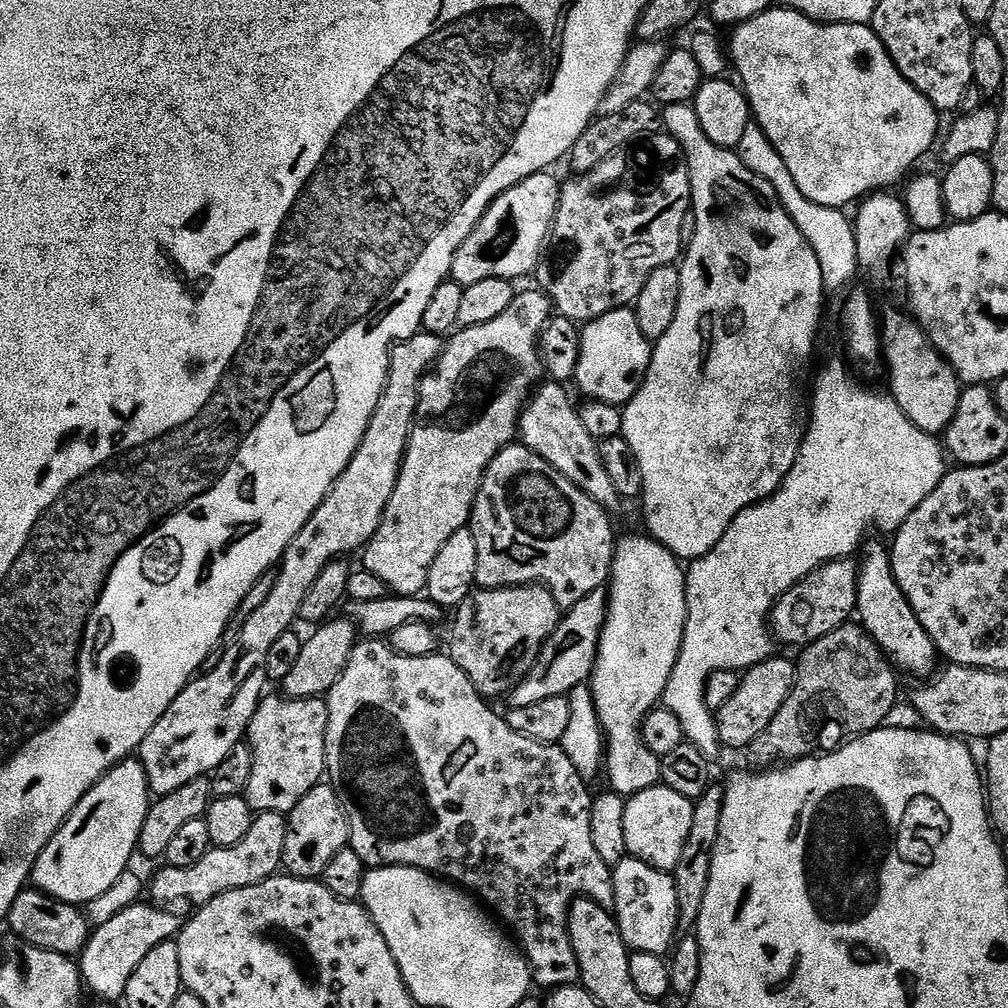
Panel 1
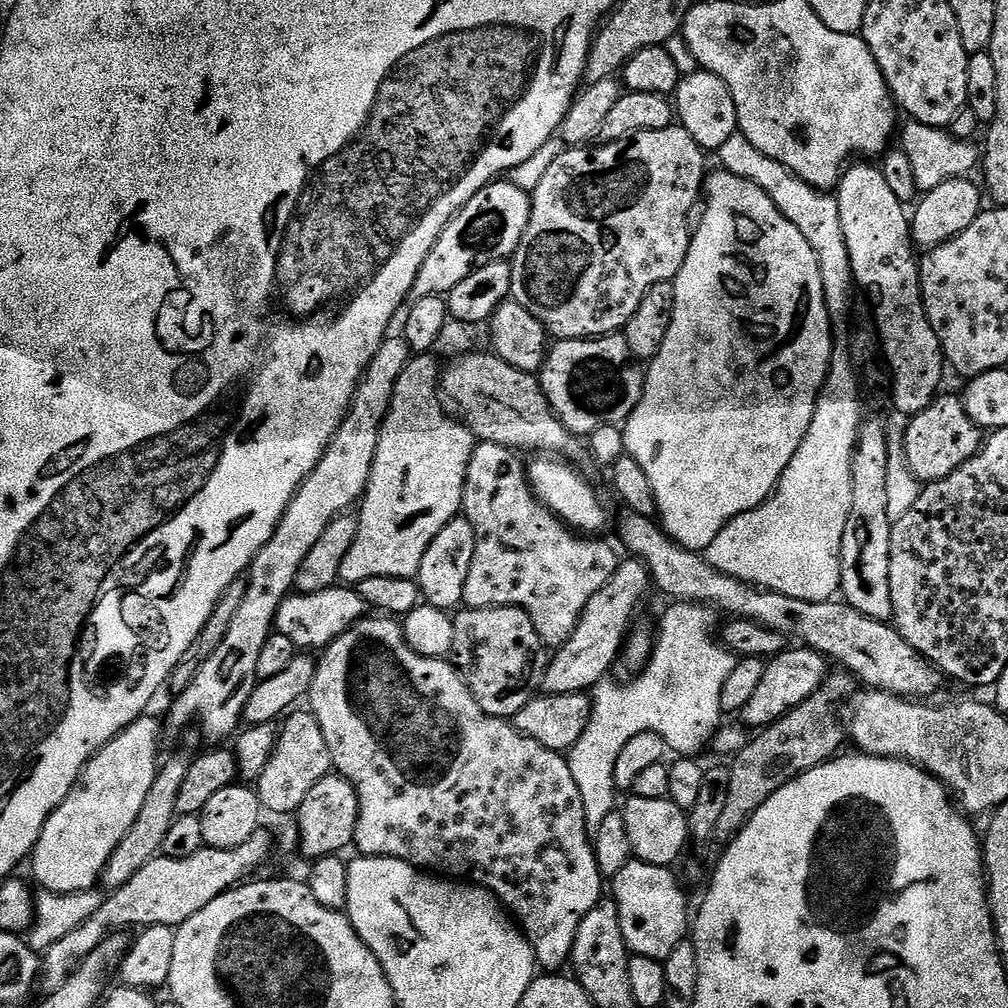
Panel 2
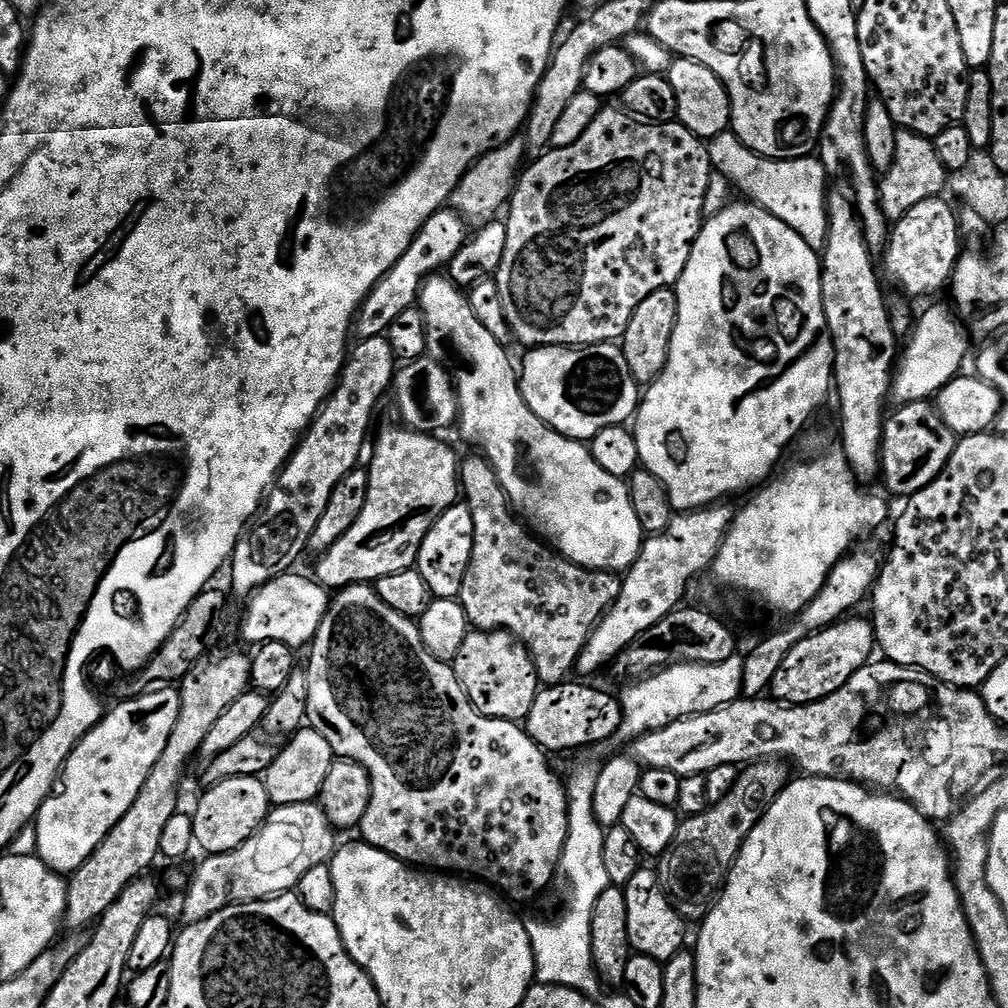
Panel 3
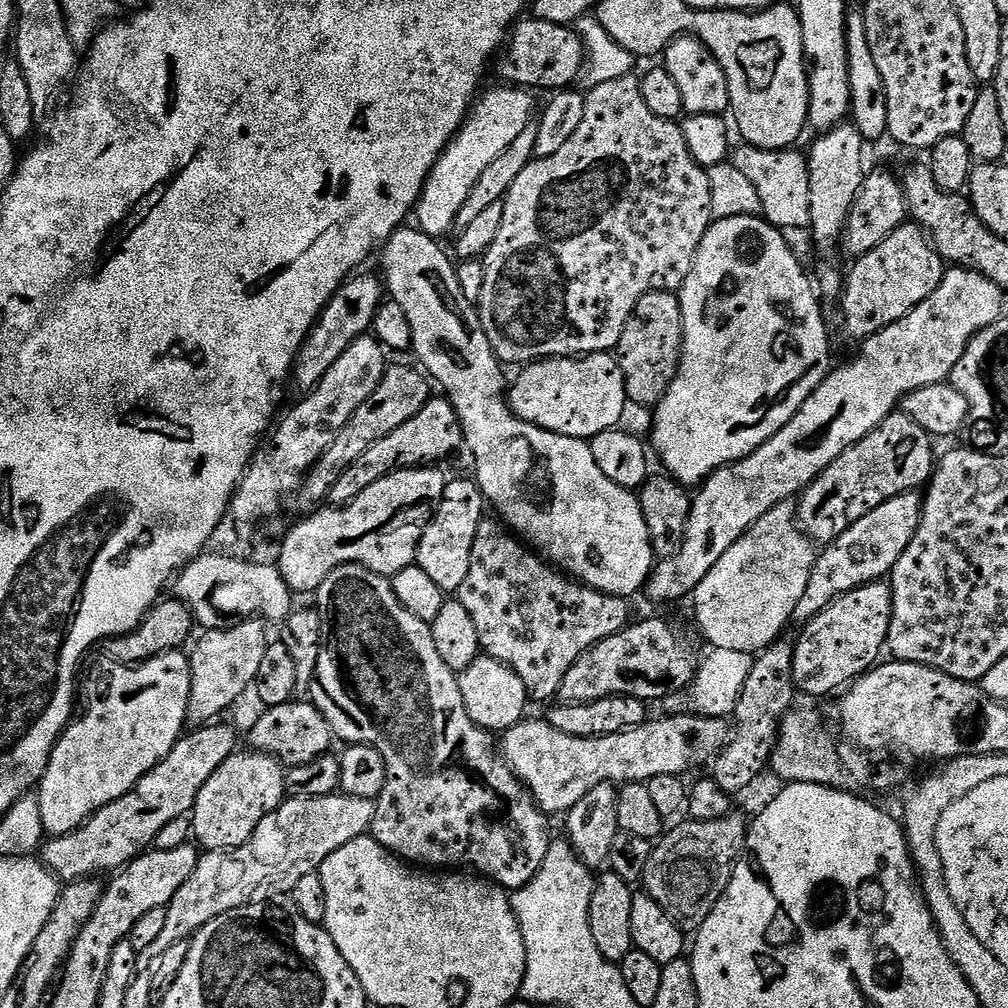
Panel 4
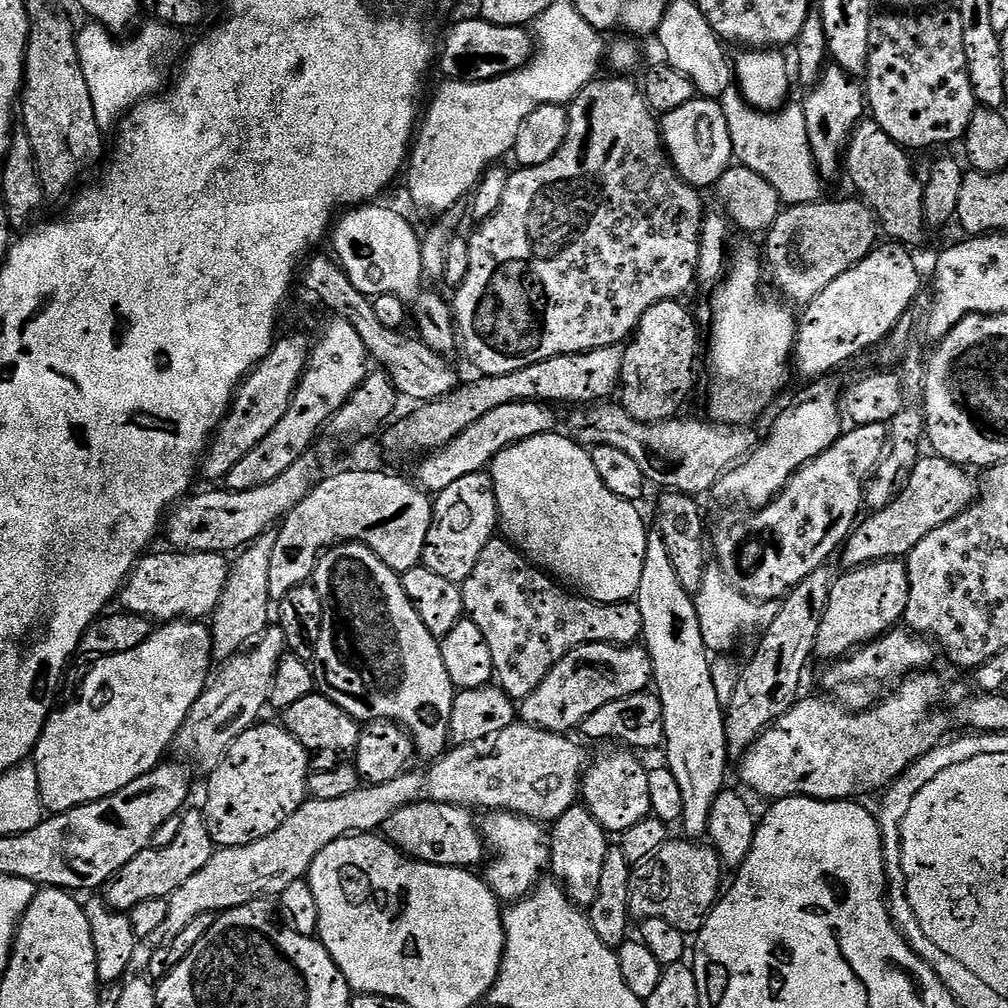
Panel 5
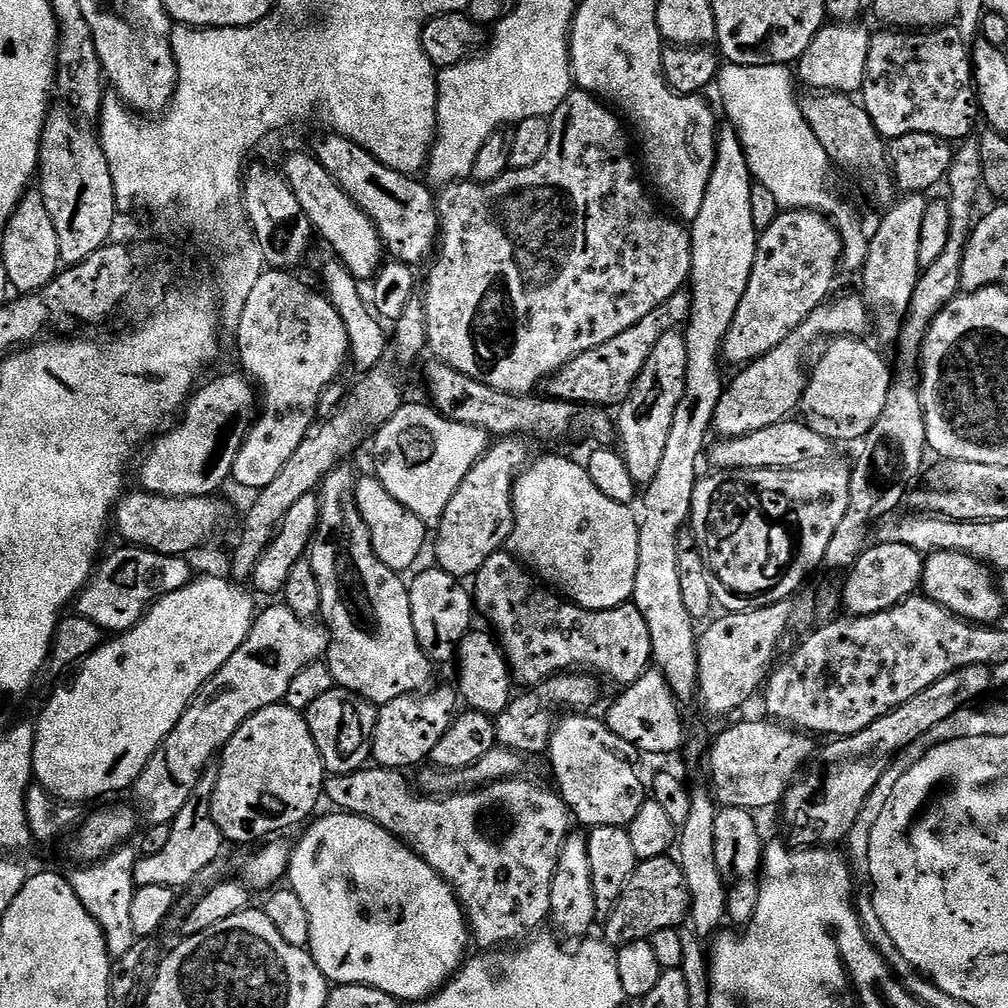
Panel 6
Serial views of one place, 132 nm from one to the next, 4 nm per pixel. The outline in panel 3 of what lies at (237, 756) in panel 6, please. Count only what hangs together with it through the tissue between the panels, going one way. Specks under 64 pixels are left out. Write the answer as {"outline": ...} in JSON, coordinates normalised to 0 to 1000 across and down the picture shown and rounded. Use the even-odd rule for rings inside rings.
{"outline":[[[259,771],[224,772],[224,776],[209,779],[205,785],[195,796],[194,806],[189,807],[192,837],[202,847],[227,845],[240,839],[240,835],[257,825],[258,818],[266,812],[268,795]]]}

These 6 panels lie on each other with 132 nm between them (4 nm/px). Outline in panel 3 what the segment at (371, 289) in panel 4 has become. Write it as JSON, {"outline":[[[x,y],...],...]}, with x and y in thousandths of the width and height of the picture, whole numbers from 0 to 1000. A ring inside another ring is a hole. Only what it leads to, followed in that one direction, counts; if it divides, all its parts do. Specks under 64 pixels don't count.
{"outline":[[[438,208],[430,212],[422,222],[417,225],[417,230],[407,240],[407,244],[403,248],[403,252],[399,252],[399,256],[395,256],[395,260],[391,260],[391,264],[386,270],[380,274],[369,285],[369,291],[361,298],[356,310],[353,311],[351,318],[351,329],[357,337],[366,337],[372,333],[382,332],[387,323],[387,319],[391,319],[391,315],[395,315],[395,312],[399,312],[399,308],[410,305],[414,301],[417,293],[417,285],[421,282],[426,274],[436,271],[450,256],[450,252],[454,252],[454,248],[461,240],[462,229],[460,230],[461,219],[457,217],[451,209]]]}

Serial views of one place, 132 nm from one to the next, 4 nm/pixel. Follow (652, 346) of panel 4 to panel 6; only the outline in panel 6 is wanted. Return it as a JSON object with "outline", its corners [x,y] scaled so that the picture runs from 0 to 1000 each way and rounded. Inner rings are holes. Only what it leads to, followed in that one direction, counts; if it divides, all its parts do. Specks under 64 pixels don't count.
{"outline":[[[668,327],[657,331],[625,391],[614,402],[613,444],[621,458],[621,466],[625,466],[625,474],[629,474],[633,482],[649,478],[649,470],[653,470],[653,461],[657,459],[657,449],[661,447],[665,432],[665,422],[669,419],[669,407],[673,407],[677,387],[681,387],[682,362],[678,328]]]}

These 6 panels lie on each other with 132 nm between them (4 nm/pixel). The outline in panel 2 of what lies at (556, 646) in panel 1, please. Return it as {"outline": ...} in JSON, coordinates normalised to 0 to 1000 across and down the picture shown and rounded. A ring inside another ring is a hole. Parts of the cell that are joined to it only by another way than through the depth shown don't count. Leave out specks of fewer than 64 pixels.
{"outline":[[[619,554],[614,557],[601,581],[581,597],[581,605],[575,610],[569,629],[561,639],[551,644],[550,650],[540,664],[539,686],[543,688],[569,688],[583,687],[598,671],[608,665],[607,658],[613,655],[617,644],[628,622],[627,614],[645,584],[643,563],[630,554]]]}

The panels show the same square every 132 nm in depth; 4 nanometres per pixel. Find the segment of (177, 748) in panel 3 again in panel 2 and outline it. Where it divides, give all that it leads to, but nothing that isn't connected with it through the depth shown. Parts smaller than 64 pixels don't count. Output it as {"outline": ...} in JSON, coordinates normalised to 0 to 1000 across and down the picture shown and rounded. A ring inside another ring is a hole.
{"outline":[[[189,749],[171,750],[167,755],[165,754],[158,759],[153,772],[153,780],[149,780],[149,788],[145,788],[145,796],[141,796],[141,805],[137,808],[137,812],[133,812],[133,819],[129,819],[129,823],[125,823],[125,831],[121,831],[121,835],[117,835],[113,847],[105,855],[101,870],[104,882],[114,883],[125,879],[125,875],[129,875],[129,871],[133,871],[133,867],[137,867],[137,863],[141,863],[141,859],[145,859],[145,855],[160,848],[166,824],[176,812],[177,788],[181,785],[181,776],[185,772],[185,768],[188,768],[191,751]]]}

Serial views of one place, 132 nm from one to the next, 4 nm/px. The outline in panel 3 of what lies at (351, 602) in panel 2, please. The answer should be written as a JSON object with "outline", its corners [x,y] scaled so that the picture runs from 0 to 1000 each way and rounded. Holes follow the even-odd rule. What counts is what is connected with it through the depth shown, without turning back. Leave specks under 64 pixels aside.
{"outline":[[[294,565],[281,567],[245,592],[246,604],[242,607],[238,627],[250,641],[280,637],[291,645],[299,645],[305,644],[313,635],[315,621],[319,621],[319,613],[325,608],[327,587],[309,570],[297,571],[296,568]]]}

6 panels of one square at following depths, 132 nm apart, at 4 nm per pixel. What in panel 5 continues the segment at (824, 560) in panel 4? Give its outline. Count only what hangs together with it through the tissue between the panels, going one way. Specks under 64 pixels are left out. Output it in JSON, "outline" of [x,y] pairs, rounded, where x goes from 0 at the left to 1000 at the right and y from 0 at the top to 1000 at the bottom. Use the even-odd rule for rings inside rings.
{"outline":[[[914,451],[891,494],[887,494],[875,506],[865,508],[861,513],[858,511],[842,528],[831,556],[837,559],[838,564],[842,564],[854,563],[872,556],[900,553],[901,548],[907,546],[907,542],[911,542],[911,538],[915,538],[919,530],[923,530],[923,526],[931,526],[931,522],[942,518],[968,497],[970,476],[963,470],[965,471],[953,461],[934,452]]]}

